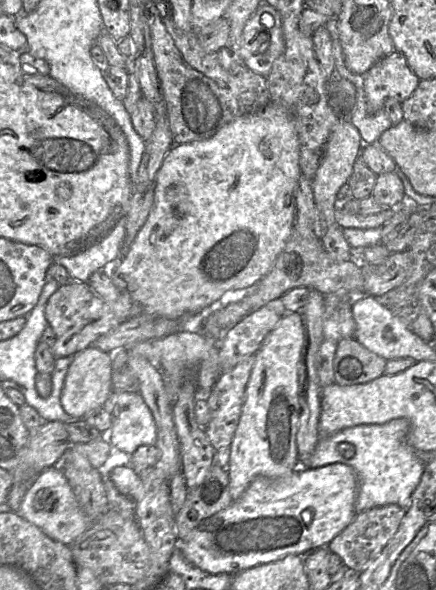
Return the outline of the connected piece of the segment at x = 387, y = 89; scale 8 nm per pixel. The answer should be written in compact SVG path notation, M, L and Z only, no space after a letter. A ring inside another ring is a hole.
M393 51L378 60L364 74L367 110L376 113L383 109L387 98L402 103L417 88L420 79L409 67L403 54Z

